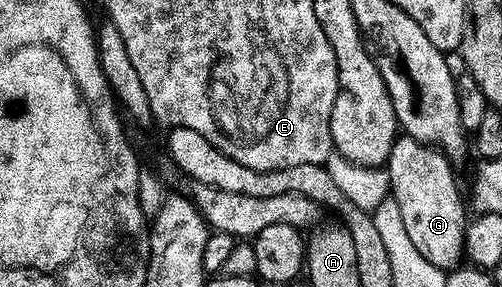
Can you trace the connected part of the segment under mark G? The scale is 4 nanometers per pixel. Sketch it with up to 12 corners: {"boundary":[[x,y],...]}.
{"boundary":[[400,135],[385,168],[413,247],[460,268],[469,216],[456,166]]}

